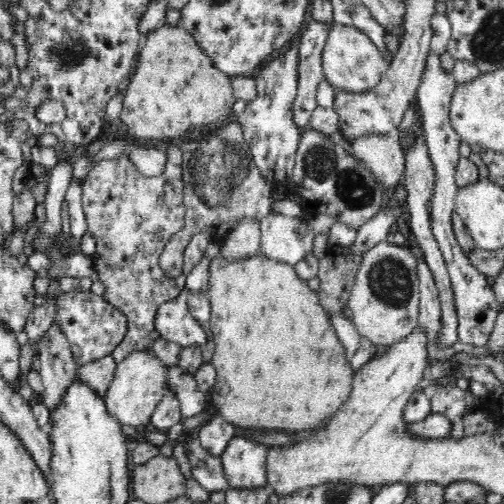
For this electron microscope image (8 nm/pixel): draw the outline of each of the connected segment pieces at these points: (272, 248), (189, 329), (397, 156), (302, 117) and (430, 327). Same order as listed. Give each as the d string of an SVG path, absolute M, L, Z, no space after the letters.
M271 212L260 223L259 254L264 257L295 266L312 251L314 229L302 219Z
M184 288L176 300L159 305L155 316L155 329L166 340L174 341L182 348L208 341L206 332L189 311L189 294Z
M393 128L386 134L365 134L350 142L350 154L362 160L382 186L396 187L403 178L405 171L405 152L399 143L398 128Z
M313 19L302 32L299 47L298 89L292 106L294 121L300 132L304 132L304 127L309 124L312 111L317 106L318 86L325 79L321 58L330 30L331 24Z
M417 260L417 275L419 278L420 312L418 325L426 328L428 343L435 342L437 331L441 327L441 303L436 286L436 279L424 260Z

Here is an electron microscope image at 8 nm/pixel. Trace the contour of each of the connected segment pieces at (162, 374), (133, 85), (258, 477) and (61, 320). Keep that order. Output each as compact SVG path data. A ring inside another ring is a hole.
M151 348L130 353L117 364L114 378L104 396L108 413L118 419L121 425L148 426L154 409L168 391L166 389L167 370L168 366L154 355Z
M168 24L160 26L158 30L152 30L144 40L144 48L140 50L138 60L140 62L136 62L134 76L130 78L130 84L124 94L123 109L119 118L128 126L129 134L139 144L144 145L148 141L178 141L179 137L200 132L234 117L232 105L236 99L233 96L232 79L223 70L216 69L211 56L207 55L187 30Z
M232 437L219 458L231 489L263 487L267 483L267 446L253 438Z
M76 288L74 292L62 293L56 311L55 321L58 321L58 327L64 331L74 360L80 366L111 355L127 333L125 314L91 291L84 293L80 288Z

